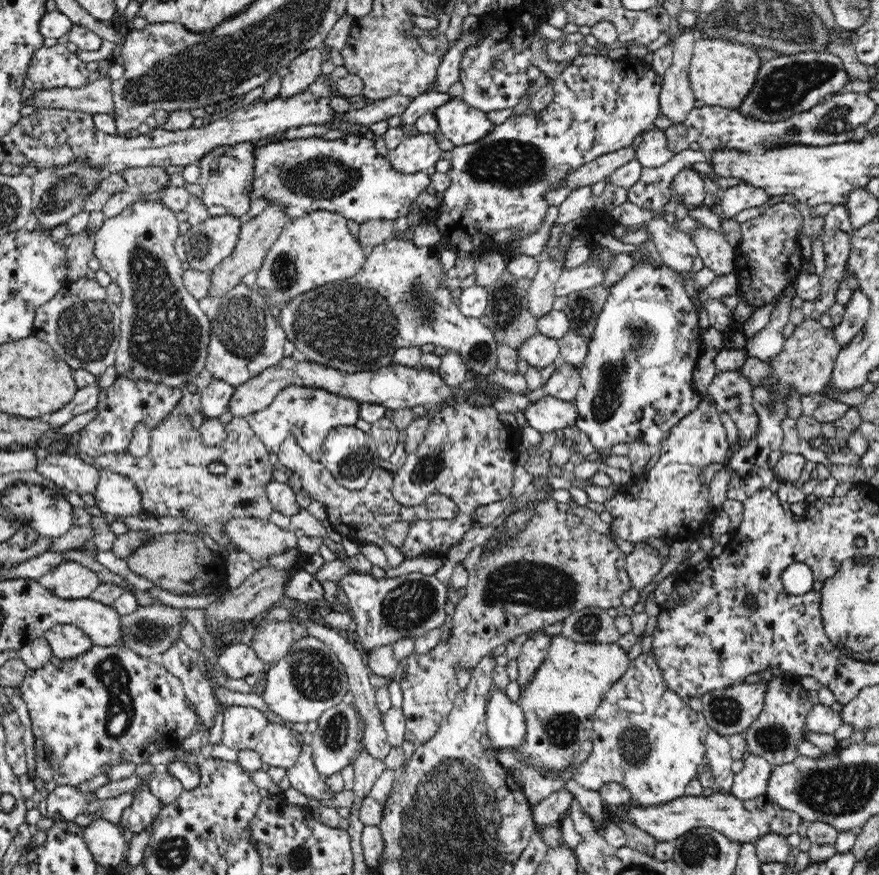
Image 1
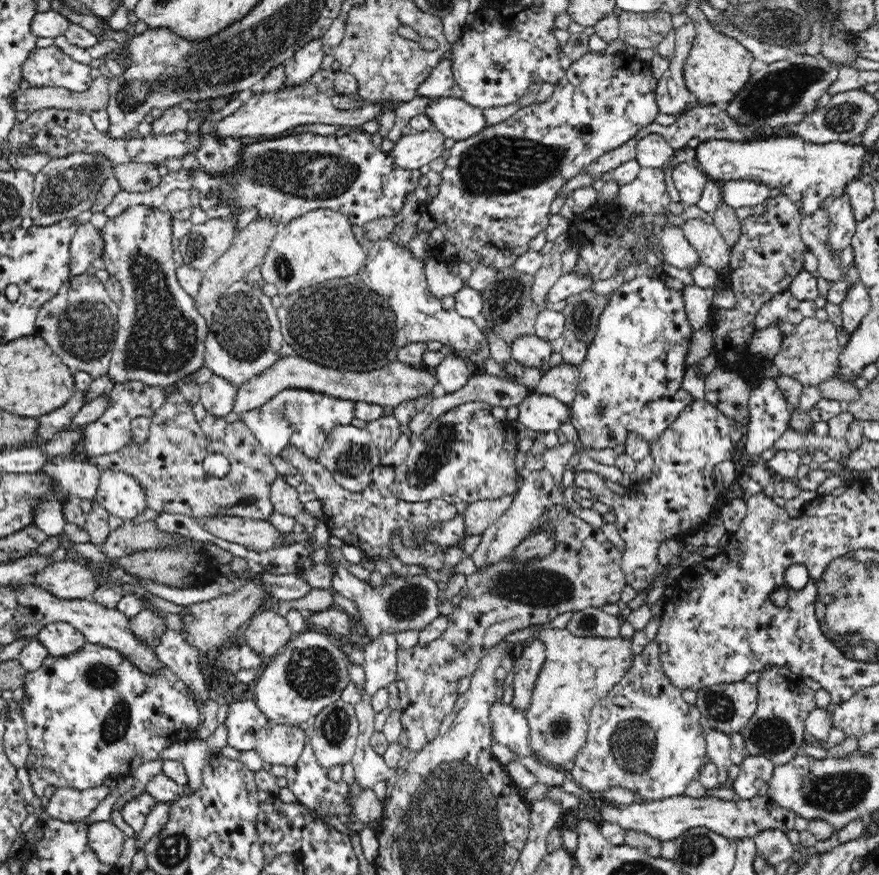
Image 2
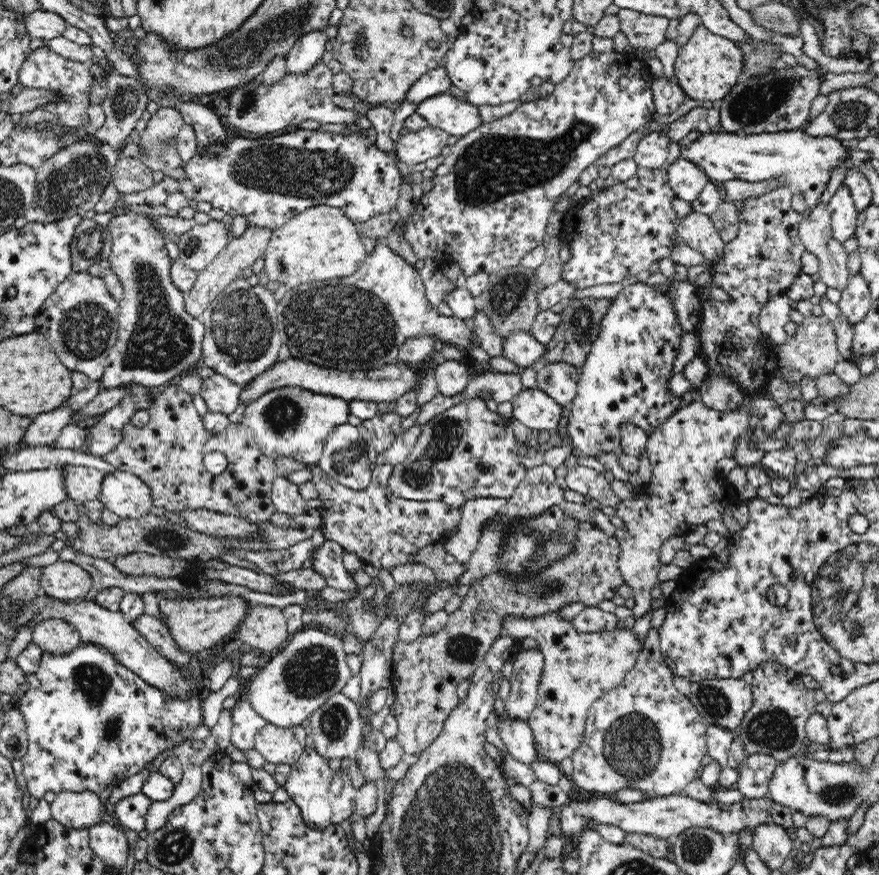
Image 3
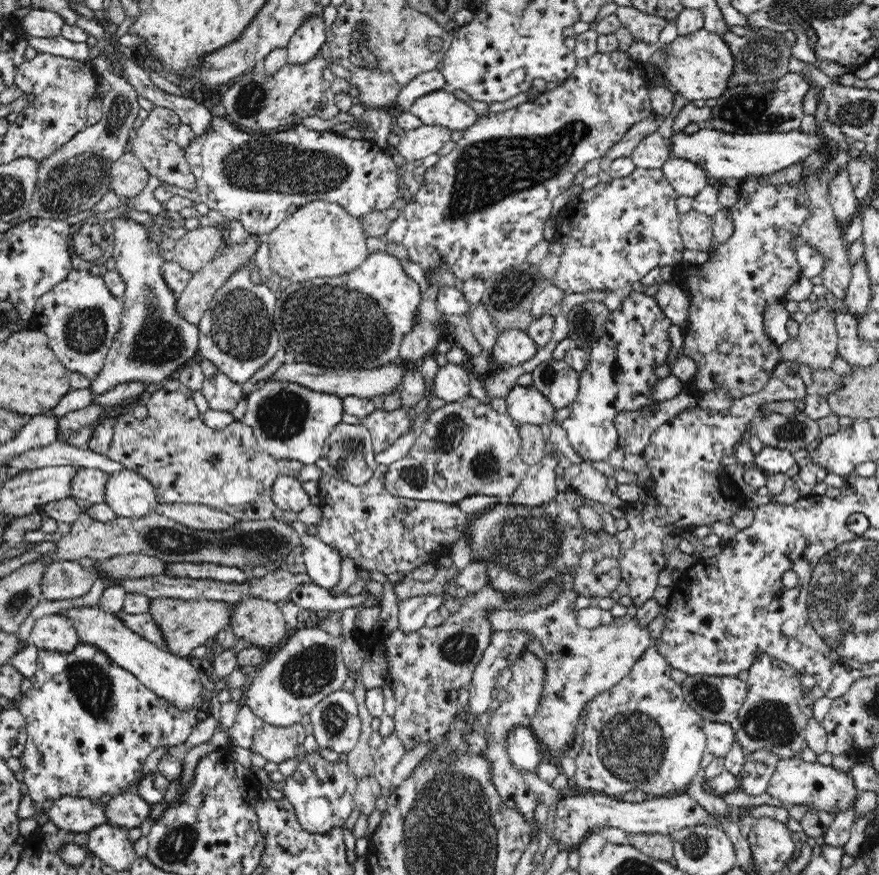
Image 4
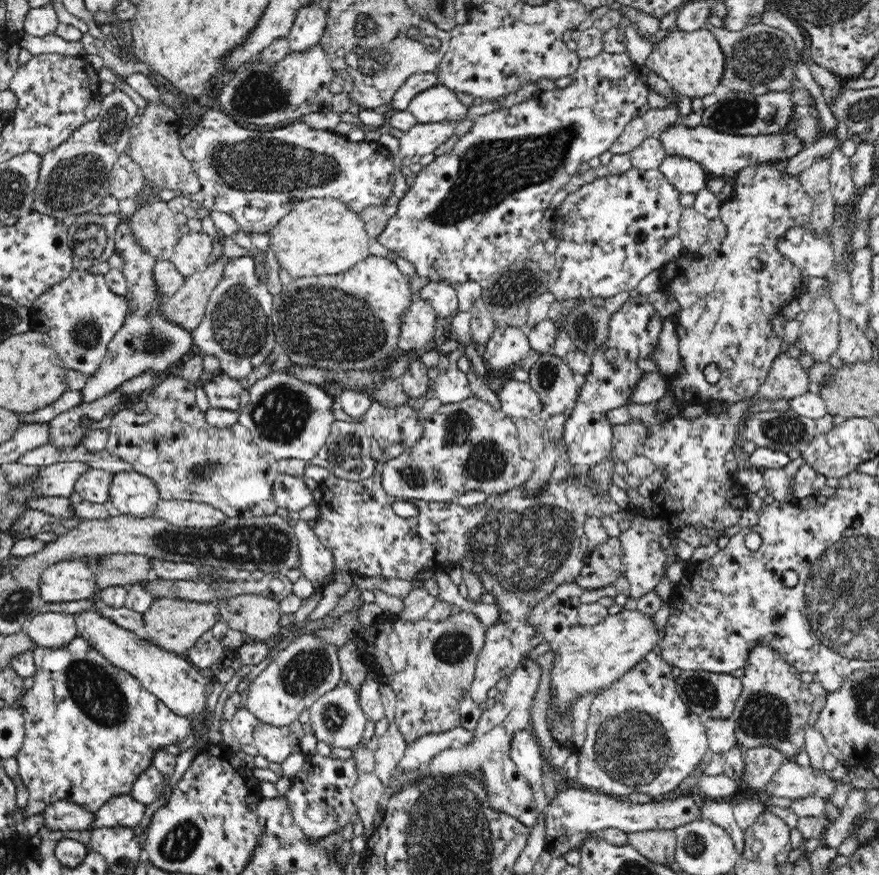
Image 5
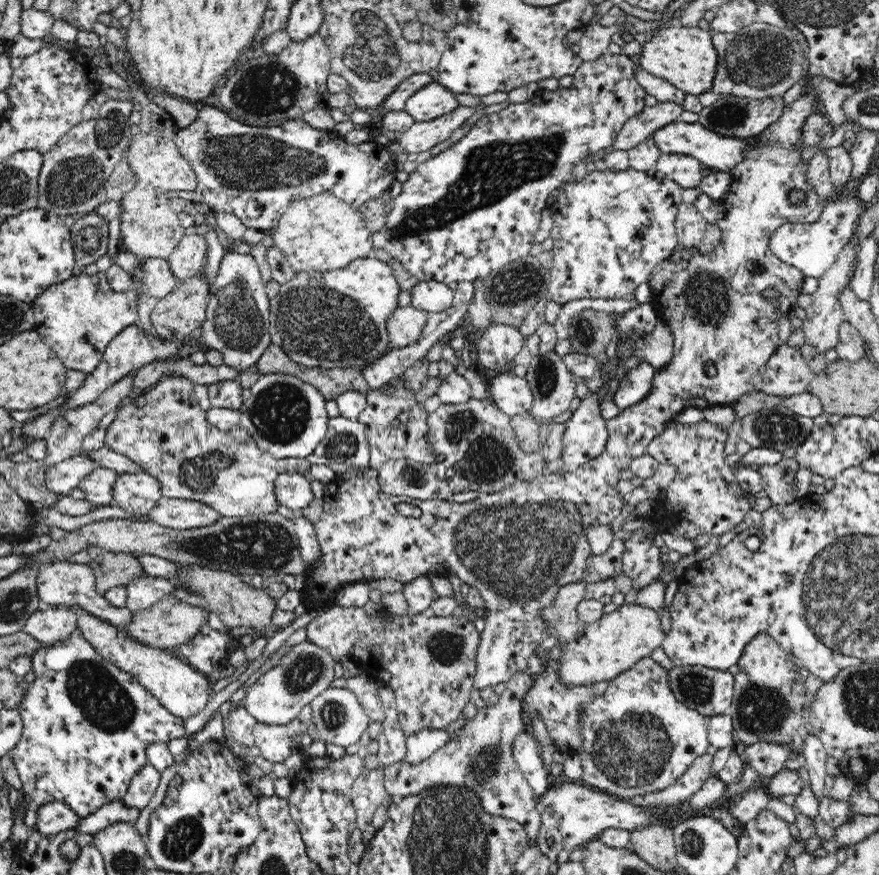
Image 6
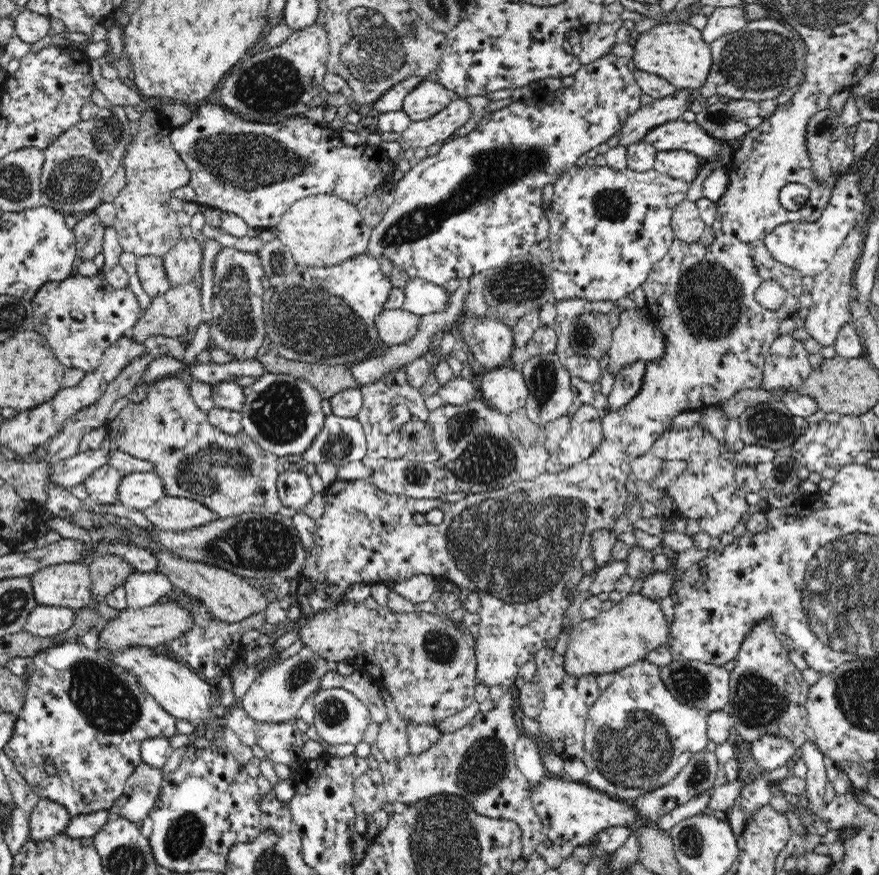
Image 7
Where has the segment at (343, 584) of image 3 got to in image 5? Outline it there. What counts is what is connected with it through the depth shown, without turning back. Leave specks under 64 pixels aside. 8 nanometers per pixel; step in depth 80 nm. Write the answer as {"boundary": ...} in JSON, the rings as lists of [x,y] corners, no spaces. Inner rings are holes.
{"boundary":[[[293,517],[292,523],[296,538],[299,540],[300,571],[316,589],[322,584],[329,584],[330,574],[334,570],[332,554],[318,540],[316,533],[306,520]]]}

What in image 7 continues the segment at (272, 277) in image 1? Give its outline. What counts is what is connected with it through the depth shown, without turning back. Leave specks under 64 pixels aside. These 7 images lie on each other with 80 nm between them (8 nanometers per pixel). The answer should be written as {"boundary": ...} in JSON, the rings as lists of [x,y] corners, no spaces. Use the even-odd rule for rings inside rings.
{"boundary":[[[311,195],[296,200],[276,227],[277,238],[292,254],[295,264],[334,266],[365,253],[371,236],[355,206],[335,195]]]}

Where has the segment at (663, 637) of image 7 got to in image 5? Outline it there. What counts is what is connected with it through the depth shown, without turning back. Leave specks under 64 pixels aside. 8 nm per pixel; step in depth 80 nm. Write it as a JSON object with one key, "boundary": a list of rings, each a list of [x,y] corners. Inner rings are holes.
{"boundary":[[[575,582],[558,585],[546,600],[529,612],[529,621],[538,627],[538,631],[542,631],[555,655],[551,687],[557,694],[554,703],[558,713],[572,711],[572,706],[579,697],[617,682],[661,642],[660,630],[653,617],[638,609],[622,608],[596,625],[582,625],[577,608],[582,604],[580,596],[583,590]]]}

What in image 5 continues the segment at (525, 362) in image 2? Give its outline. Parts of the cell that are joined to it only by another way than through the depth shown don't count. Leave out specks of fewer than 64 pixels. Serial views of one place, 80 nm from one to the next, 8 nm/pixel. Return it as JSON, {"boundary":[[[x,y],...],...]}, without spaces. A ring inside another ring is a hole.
{"boundary":[[[513,326],[495,327],[490,340],[477,346],[489,371],[511,367],[530,350],[526,330]]]}

